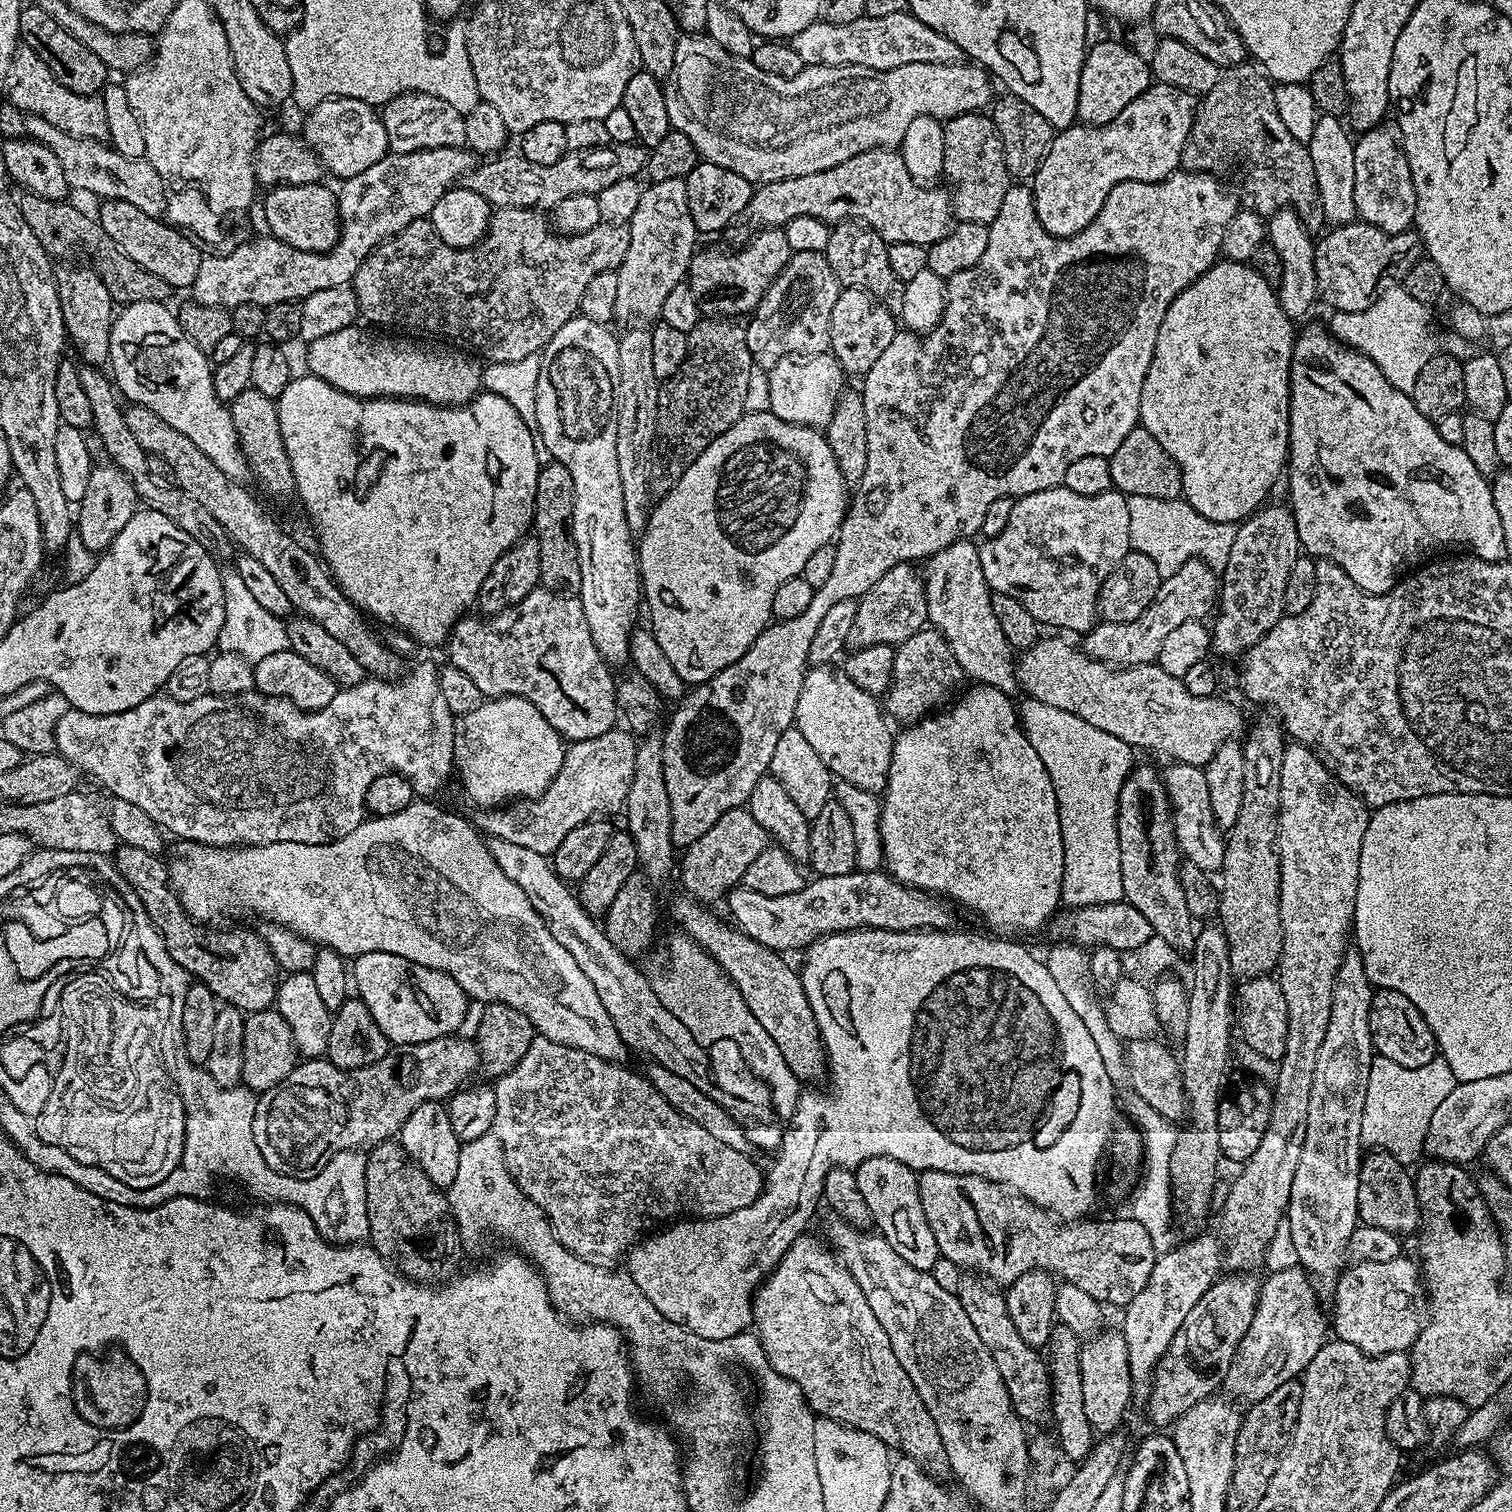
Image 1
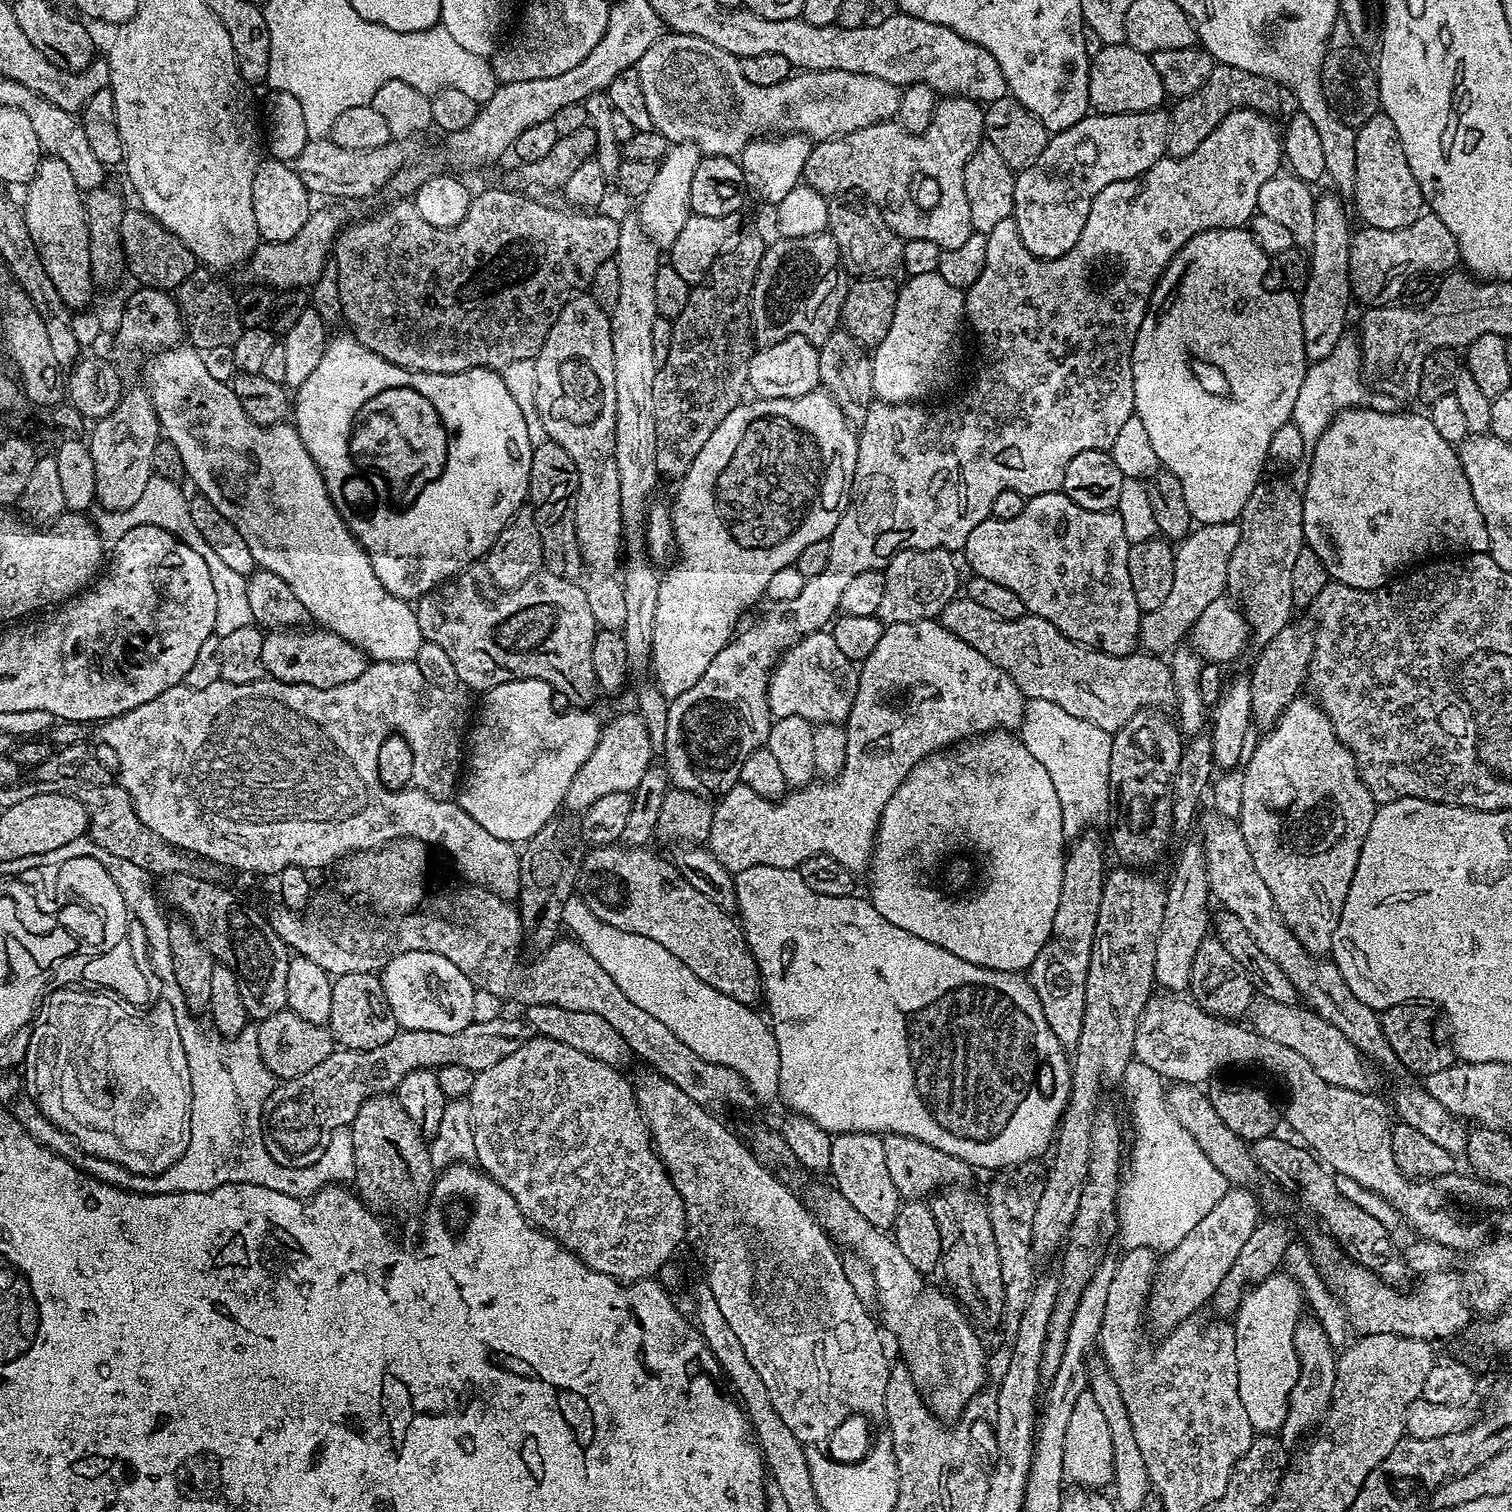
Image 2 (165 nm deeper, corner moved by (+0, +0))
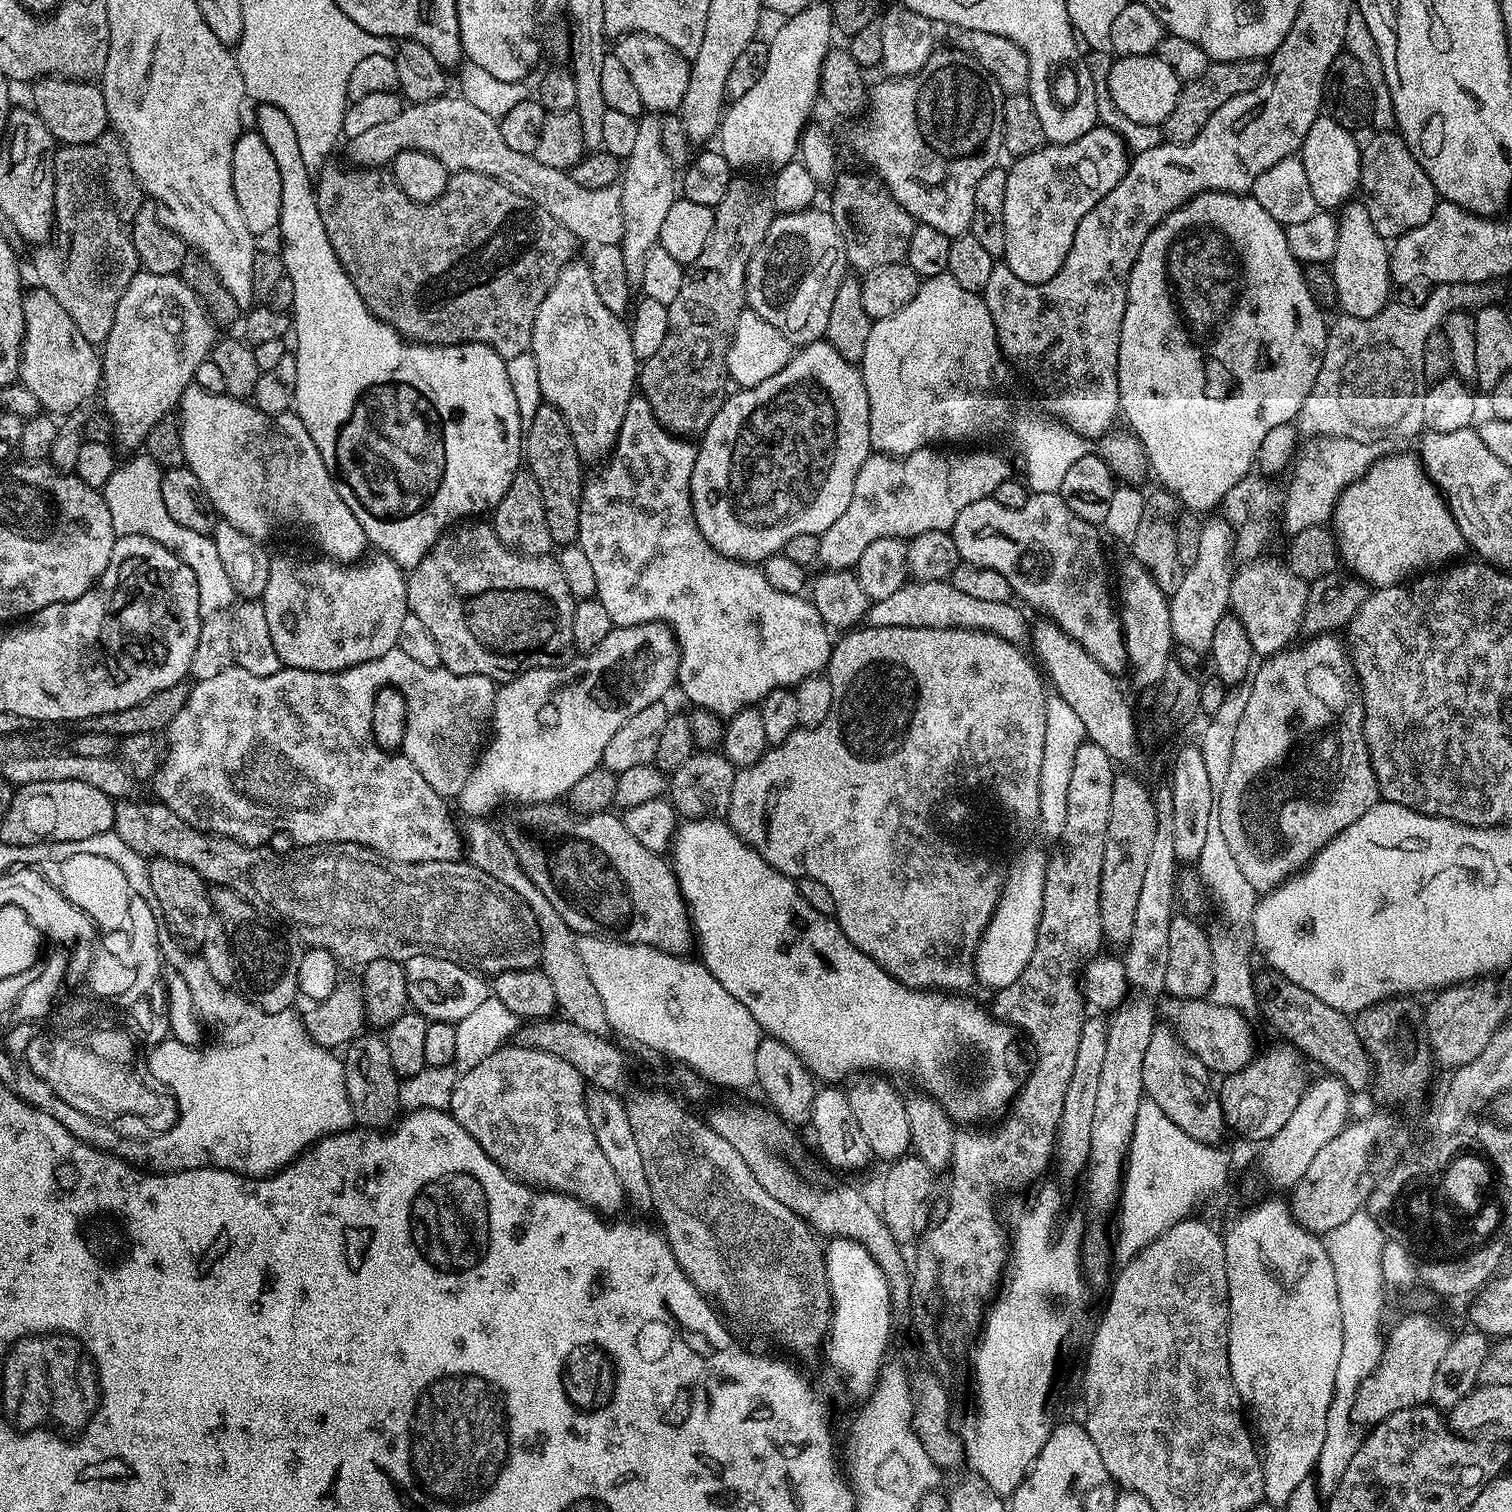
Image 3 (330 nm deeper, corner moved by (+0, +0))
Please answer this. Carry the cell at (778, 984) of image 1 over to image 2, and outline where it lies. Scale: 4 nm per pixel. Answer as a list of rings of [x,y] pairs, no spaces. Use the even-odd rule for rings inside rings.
[[[617,842],[615,844],[602,844],[585,851],[584,863],[580,866],[578,877],[578,894],[586,902],[586,906],[590,906],[590,910],[594,910],[594,914],[598,914],[598,918],[602,918],[610,926],[618,926],[618,930],[642,934],[642,938],[650,938],[654,942],[658,942],[660,948],[665,948],[670,956],[678,958],[678,962],[690,966],[690,970],[694,974],[698,974],[698,978],[702,978],[702,982],[714,986],[714,990],[729,995],[730,998],[734,998],[739,1004],[755,1005],[755,1000],[759,1001],[762,996],[760,971],[756,965],[754,954],[744,937],[743,928],[740,927],[739,923],[733,917],[732,920],[728,917],[731,915],[725,909],[718,907],[714,902],[710,902],[710,898],[706,898],[706,894],[698,894],[698,890],[694,890],[694,886],[690,886],[690,882],[686,882],[686,878],[682,878],[682,874],[676,869],[675,863],[668,861],[667,864],[662,857],[655,856],[650,849],[651,847],[648,846],[625,846],[623,843]]]

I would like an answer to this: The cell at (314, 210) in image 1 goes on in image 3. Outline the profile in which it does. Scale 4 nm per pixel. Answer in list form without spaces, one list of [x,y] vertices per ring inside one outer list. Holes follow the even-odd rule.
[[[255,130],[241,131],[238,142],[234,142],[232,181],[234,198],[238,198],[246,230],[250,230],[257,238],[263,238],[267,232],[275,233],[279,229],[282,214],[282,178],[278,175],[274,154],[270,154],[270,146],[262,142]]]

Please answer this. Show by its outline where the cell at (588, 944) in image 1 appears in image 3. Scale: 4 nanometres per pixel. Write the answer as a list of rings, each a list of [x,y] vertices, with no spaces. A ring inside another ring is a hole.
[[[392,648],[386,654],[382,654],[382,658],[371,660],[365,664],[359,664],[353,668],[347,668],[341,672],[311,672],[310,670],[298,670],[297,668],[281,667],[280,671],[270,674],[269,676],[255,676],[250,674],[250,670],[242,670],[235,666],[222,670],[222,674],[214,674],[214,678],[206,678],[205,680],[197,680],[189,687],[188,697],[182,706],[182,710],[178,710],[178,714],[174,714],[174,718],[168,724],[166,735],[168,735],[168,752],[163,753],[160,766],[156,770],[155,776],[150,781],[150,787],[156,791],[155,799],[159,803],[164,804],[170,810],[174,810],[174,814],[178,814],[178,818],[182,818],[182,822],[186,822],[190,826],[194,826],[203,832],[211,832],[214,836],[225,836],[239,844],[246,844],[249,846],[264,846],[267,845],[268,839],[276,832],[285,832],[290,834],[290,838],[294,838],[297,845],[307,846],[310,844],[360,844],[364,848],[373,848],[378,854],[382,854],[391,860],[398,862],[406,862],[407,864],[421,864],[422,862],[430,862],[431,860],[458,860],[462,856],[462,832],[452,821],[452,816],[448,813],[449,806],[446,800],[434,792],[433,787],[429,785],[419,774],[418,770],[410,763],[410,761],[403,754],[393,754],[391,752],[384,752],[374,742],[374,734],[370,726],[370,714],[374,710],[374,698],[378,694],[378,690],[388,687],[384,680],[404,680],[404,676],[408,676],[408,672],[412,672],[412,668],[416,668],[416,664],[412,664],[414,658],[408,660],[407,654],[402,654],[400,648]]]

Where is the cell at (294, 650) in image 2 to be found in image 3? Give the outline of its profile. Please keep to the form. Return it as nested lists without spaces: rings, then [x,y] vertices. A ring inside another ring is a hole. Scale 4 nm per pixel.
[[[376,554],[373,557],[369,564],[342,564],[327,558],[287,560],[280,556],[270,559],[270,574],[266,578],[262,603],[266,610],[266,623],[270,626],[270,638],[283,667],[311,672],[341,672],[382,658],[382,654],[396,647],[402,618],[410,615],[406,572],[389,556]]]

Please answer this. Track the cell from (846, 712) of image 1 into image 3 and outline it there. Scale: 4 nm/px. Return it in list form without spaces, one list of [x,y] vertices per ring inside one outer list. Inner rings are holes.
[[[643,394],[633,395],[632,401],[626,406],[626,418],[622,418],[622,426],[618,430],[616,444],[612,452],[603,461],[600,476],[589,475],[584,481],[584,489],[580,495],[580,513],[578,514],[578,543],[581,550],[586,553],[594,569],[596,579],[595,599],[606,606],[613,625],[617,628],[634,626],[635,624],[655,624],[657,622],[667,624],[672,633],[676,635],[676,645],[680,647],[680,665],[678,666],[678,688],[684,691],[684,696],[690,703],[696,704],[697,709],[705,712],[713,712],[716,716],[727,718],[738,710],[749,706],[759,705],[764,697],[772,693],[775,688],[792,688],[800,684],[806,678],[821,675],[827,669],[828,659],[832,657],[833,637],[830,629],[825,624],[822,614],[812,605],[811,599],[803,595],[791,596],[782,594],[782,590],[774,590],[770,582],[766,582],[766,574],[763,567],[755,564],[745,564],[742,560],[726,558],[702,538],[698,530],[698,522],[694,518],[692,509],[692,475],[694,474],[694,462],[696,461],[697,445],[691,439],[676,436],[673,432],[667,432],[654,418],[650,410],[650,402]]]

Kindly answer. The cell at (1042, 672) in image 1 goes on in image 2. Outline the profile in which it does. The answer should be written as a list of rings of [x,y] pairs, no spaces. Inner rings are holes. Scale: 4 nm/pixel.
[[[967,598],[951,600],[940,612],[938,619],[946,630],[950,630],[950,634],[974,646],[978,654],[990,658],[994,666],[1007,672],[1027,699],[1046,699],[1054,702],[1055,705],[1062,706],[1067,714],[1085,719],[1086,722],[1093,723],[1108,733],[1115,734],[1122,726],[1126,726],[1126,722],[1130,722],[1130,718],[1134,718],[1136,712],[1156,710],[1164,706],[1160,704],[1171,705],[1176,699],[1171,670],[1159,655],[1145,654],[1137,650],[1131,656],[1111,656],[1096,648],[1075,644],[1050,622],[1046,622],[1046,618],[1025,614],[1017,620],[1003,620],[998,618],[998,614],[990,614],[990,610],[978,606],[978,602]]]

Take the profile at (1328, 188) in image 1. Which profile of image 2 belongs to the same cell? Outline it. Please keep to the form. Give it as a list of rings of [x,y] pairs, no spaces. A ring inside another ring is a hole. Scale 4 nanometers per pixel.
[[[1338,196],[1319,197],[1314,212],[1314,233],[1308,248],[1308,280],[1300,293],[1303,346],[1309,363],[1330,355],[1345,335],[1346,316],[1352,303],[1352,284],[1349,281],[1349,250],[1351,230],[1343,199]]]

